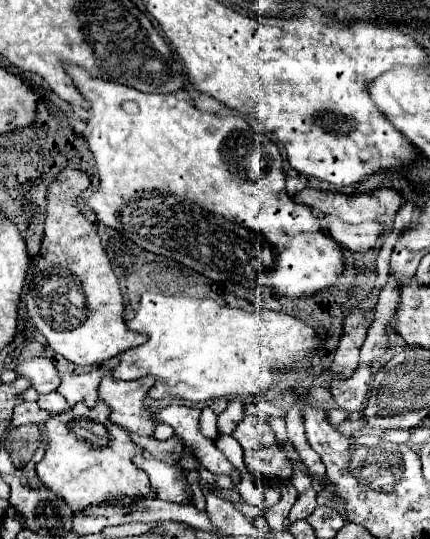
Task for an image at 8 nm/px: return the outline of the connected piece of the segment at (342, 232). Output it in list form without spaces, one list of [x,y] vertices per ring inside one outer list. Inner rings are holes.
[[[342,221],[330,223],[330,235],[348,251],[376,249],[384,233],[386,233],[386,227],[376,221],[364,221],[360,225],[350,225]]]

